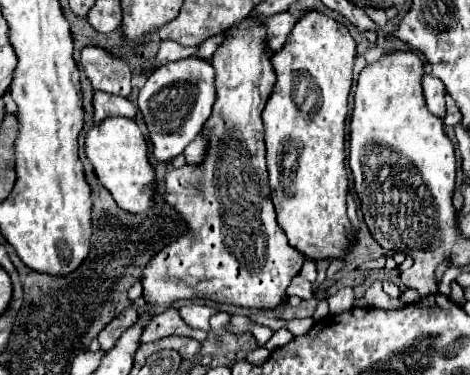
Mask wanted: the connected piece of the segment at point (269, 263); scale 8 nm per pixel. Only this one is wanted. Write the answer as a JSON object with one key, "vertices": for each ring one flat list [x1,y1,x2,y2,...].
{"vertices":[[244,19,224,33,224,43,210,59,212,67,216,69,218,93,214,111,204,127,210,137,210,147,200,165,168,169,168,173,164,175,164,199,174,211,178,211,178,215,182,215,188,229,174,243,168,243,164,249,160,249,144,267,144,299,150,307,170,307,176,301,208,297,218,303,230,303,250,309,276,309,284,301,284,291,290,285,292,277,298,275,304,263,302,253,288,243,284,231,276,223,272,191,268,185,262,109,276,83,276,73,270,57,272,51,266,45,264,21]]}

